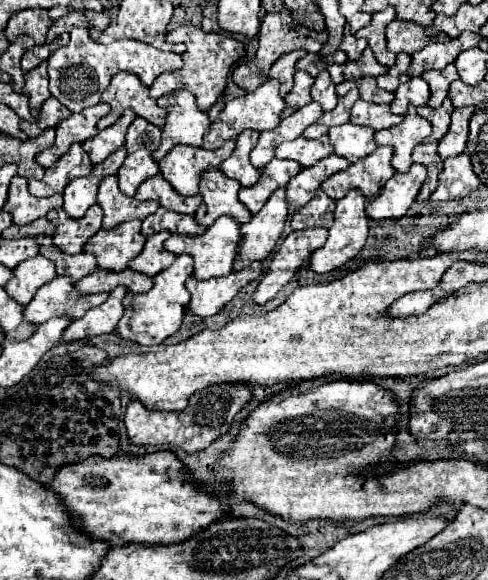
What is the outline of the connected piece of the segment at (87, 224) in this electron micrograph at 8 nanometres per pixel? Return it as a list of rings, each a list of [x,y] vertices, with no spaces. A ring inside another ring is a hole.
[[[91,206],[85,214],[85,218],[81,220],[73,220],[69,218],[61,208],[59,210],[51,210],[47,214],[47,220],[55,224],[55,234],[53,234],[53,244],[63,250],[65,254],[79,254],[83,252],[85,242],[101,230],[101,220],[103,220],[103,212],[99,210],[99,206]]]

